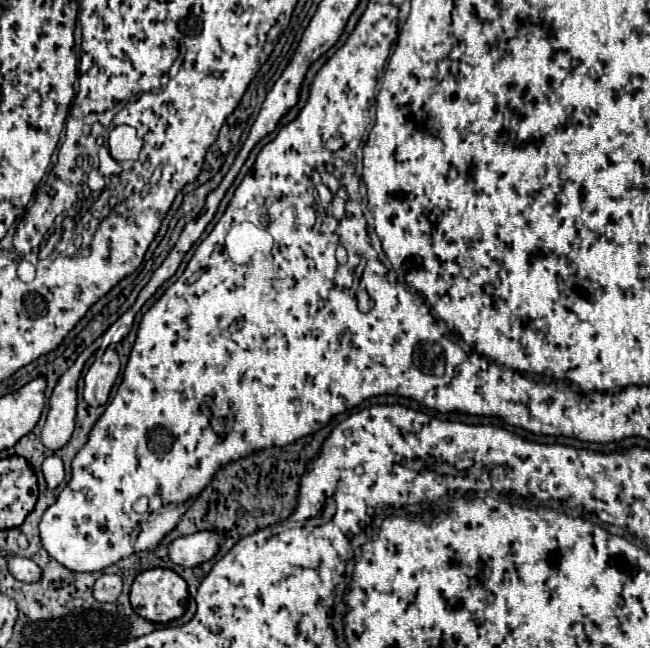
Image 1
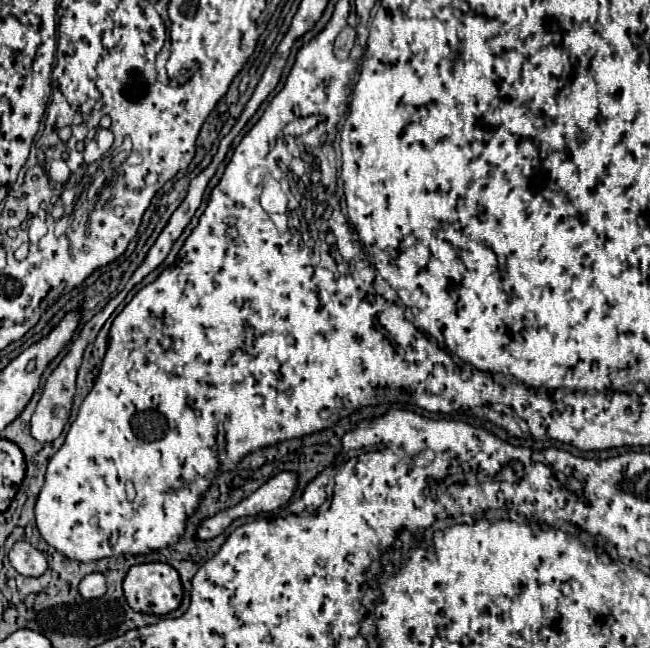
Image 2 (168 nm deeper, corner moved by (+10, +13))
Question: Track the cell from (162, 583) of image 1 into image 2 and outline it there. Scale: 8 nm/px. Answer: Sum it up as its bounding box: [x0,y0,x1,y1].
[124,562,182,614]

